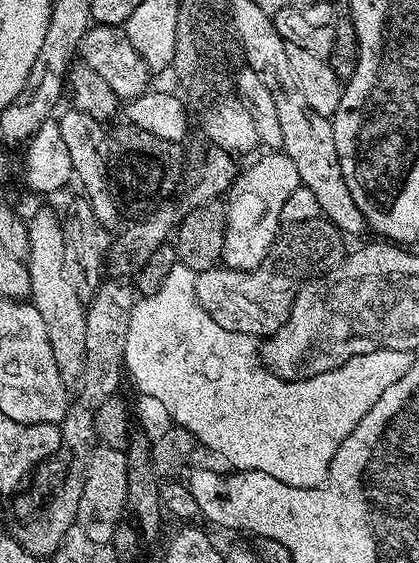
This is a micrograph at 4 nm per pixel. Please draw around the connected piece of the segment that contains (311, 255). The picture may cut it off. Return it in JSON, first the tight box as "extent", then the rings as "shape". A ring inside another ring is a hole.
{"extent":[196,217,345,337],"shape":[[[321,217],[302,221],[285,226],[279,232],[270,249],[270,253],[258,265],[249,271],[235,271],[223,265],[217,265],[199,272],[196,276],[196,300],[222,329],[230,329],[234,333],[242,333],[253,337],[267,337],[272,335],[290,317],[290,309],[294,305],[294,297],[300,292],[301,287],[317,273],[323,273],[336,266],[345,258],[345,236],[333,223]]]}

